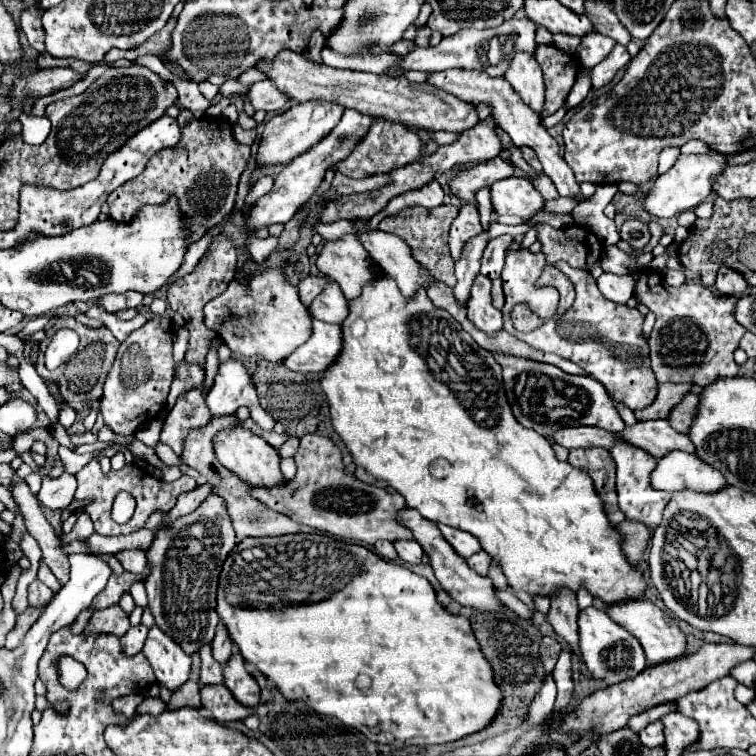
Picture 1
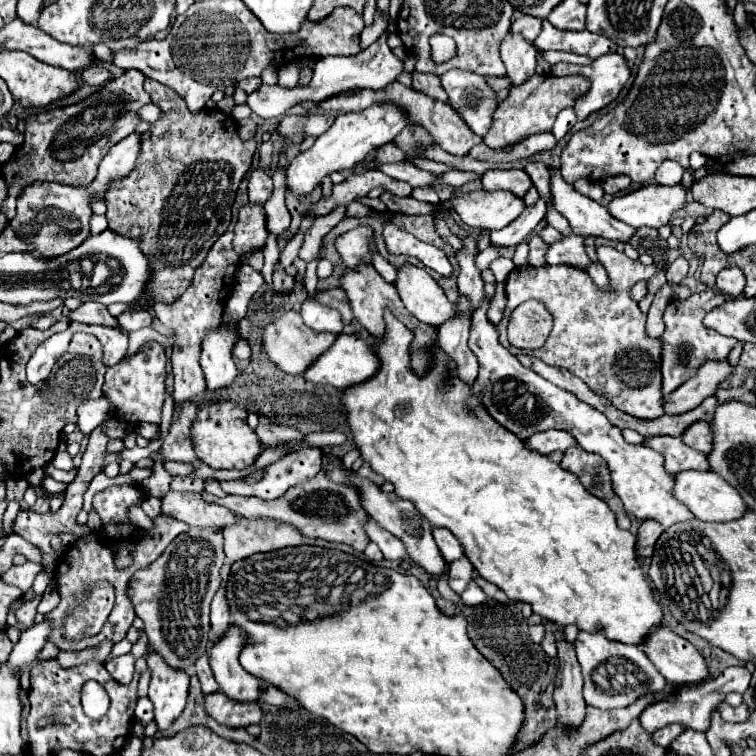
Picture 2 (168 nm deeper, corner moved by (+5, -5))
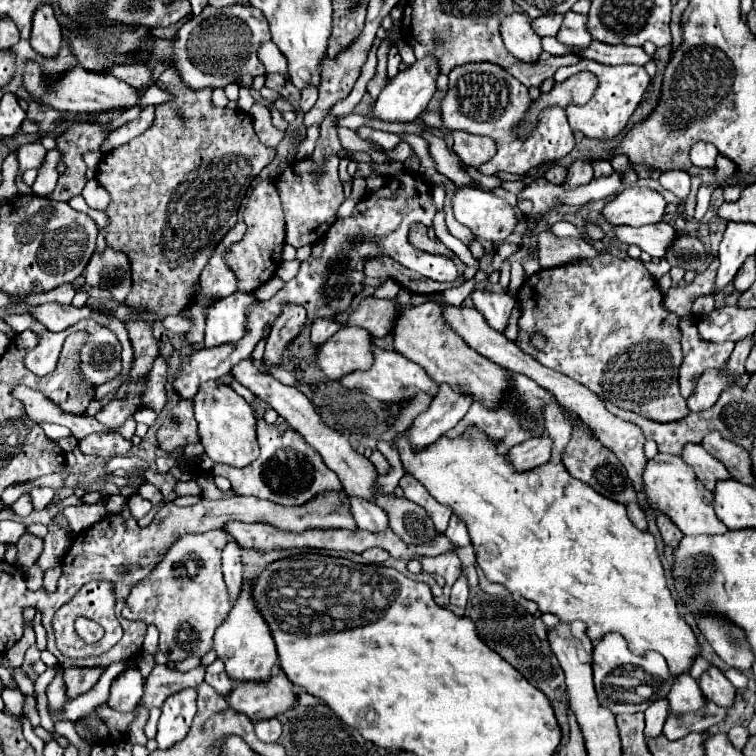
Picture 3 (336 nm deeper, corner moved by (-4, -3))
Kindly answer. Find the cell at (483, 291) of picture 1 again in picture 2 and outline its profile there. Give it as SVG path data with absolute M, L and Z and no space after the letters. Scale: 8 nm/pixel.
M484 284L484 292L486 292L486 298L472 312L472 328L470 328L468 346L480 362L478 382L474 384L474 388L482 392L482 386L484 386L482 400L488 412L494 416L494 420L498 420L504 428L508 428L522 440L528 440L532 434L544 432L550 428L570 432L584 450L600 454L608 462L608 468L612 472L612 488L616 496L622 500L626 514L638 520L656 520L662 528L668 528L674 522L692 518L692 512L670 496L672 476L662 468L662 454L654 452L652 448L644 448L642 444L628 444L622 438L622 432L614 428L614 424L610 424L610 420L606 420L602 412L578 400L572 392L554 386L540 374L522 366L520 360L512 356L498 342L498 330L486 316L490 298L494 294L494 284Z

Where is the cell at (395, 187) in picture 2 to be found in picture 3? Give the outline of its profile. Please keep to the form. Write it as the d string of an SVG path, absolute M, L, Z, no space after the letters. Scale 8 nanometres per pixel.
M331 156L321 166L315 166L311 158L295 160L291 166L287 166L275 180L275 188L281 196L281 204L285 210L285 222L287 222L287 244L293 248L301 248L307 244L317 244L329 230L329 226L337 220L337 210L343 196L343 186L338 176L339 157Z

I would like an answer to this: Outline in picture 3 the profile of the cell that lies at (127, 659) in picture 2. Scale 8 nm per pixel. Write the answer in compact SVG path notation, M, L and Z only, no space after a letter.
M131 668L113 680L111 698L107 706L119 712L133 712L135 706L141 702L141 698L143 698L143 678L139 670Z

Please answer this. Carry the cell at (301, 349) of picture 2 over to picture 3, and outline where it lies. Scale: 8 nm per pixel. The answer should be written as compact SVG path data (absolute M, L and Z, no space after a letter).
M341 328L327 344L319 346L317 366L331 380L357 370L369 370L373 366L373 336L363 328Z

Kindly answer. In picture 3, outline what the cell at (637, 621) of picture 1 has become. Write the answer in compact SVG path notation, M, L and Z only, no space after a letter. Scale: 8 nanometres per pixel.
M711 666L701 678L699 678L699 688L705 694L707 700L715 702L717 706L731 708L735 702L735 686L723 676L723 672L715 666Z

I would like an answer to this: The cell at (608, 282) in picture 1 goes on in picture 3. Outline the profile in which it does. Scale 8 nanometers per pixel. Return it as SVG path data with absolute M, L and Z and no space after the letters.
M543 230L537 236L539 242L539 266L557 268L573 260L595 258L599 252L585 238L557 238L549 230Z

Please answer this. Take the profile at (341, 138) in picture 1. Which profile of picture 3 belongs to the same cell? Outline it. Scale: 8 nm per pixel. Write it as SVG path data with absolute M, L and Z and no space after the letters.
M425 56L423 60L415 60L411 66L407 66L403 72L399 72L395 78L387 82L375 104L371 106L371 116L385 120L385 122L411 122L415 120L433 98L439 76L439 60L435 56Z

